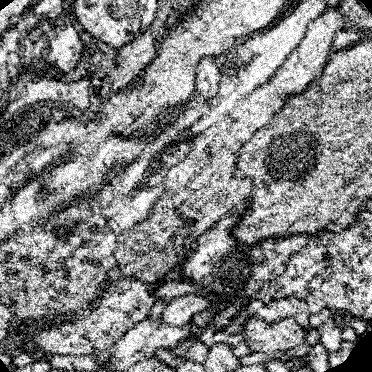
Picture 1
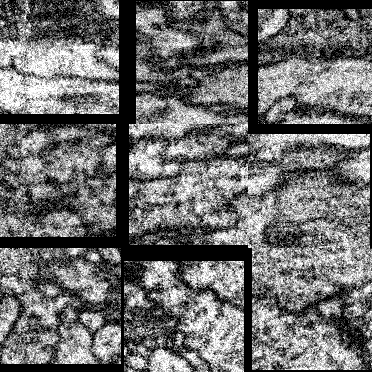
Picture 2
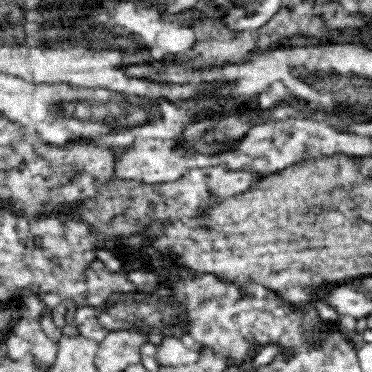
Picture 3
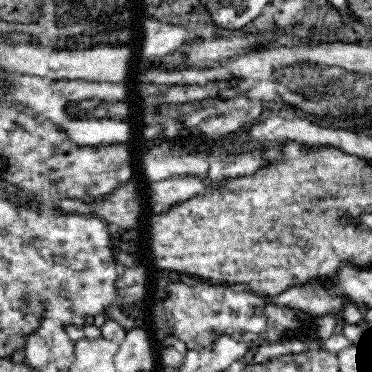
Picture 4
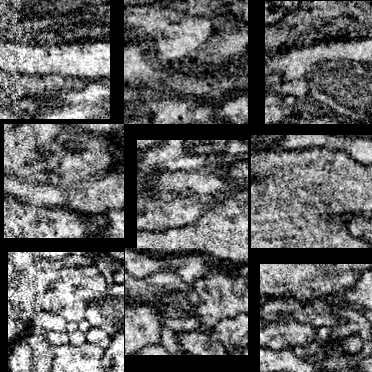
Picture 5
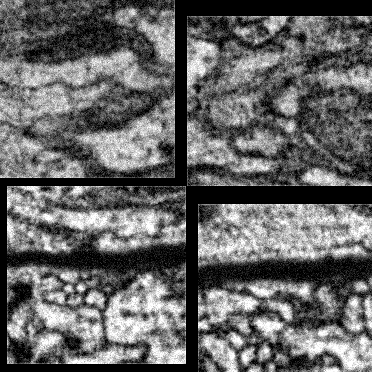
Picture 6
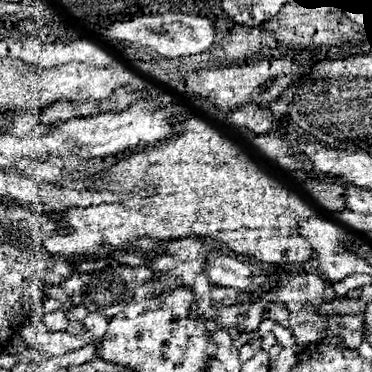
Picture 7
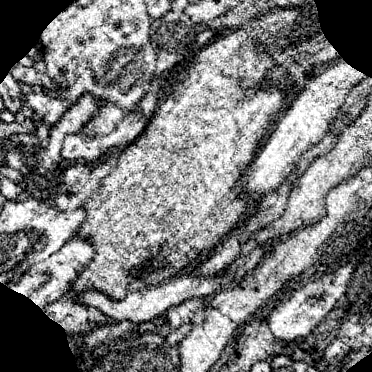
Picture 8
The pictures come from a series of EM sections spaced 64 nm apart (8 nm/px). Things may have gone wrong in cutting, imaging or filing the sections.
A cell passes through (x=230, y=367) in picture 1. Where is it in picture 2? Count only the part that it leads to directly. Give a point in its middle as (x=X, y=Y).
(x=111, y=341)

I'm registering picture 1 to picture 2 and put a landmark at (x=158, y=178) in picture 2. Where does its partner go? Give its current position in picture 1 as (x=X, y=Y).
(x=158, y=202)

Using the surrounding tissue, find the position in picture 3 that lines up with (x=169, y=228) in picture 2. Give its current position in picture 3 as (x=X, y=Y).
(x=165, y=232)

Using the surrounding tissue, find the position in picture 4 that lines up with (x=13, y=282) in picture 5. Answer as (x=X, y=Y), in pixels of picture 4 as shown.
(x=24, y=277)

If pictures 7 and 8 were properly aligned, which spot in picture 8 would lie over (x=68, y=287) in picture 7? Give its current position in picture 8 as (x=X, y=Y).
(x=200, y=19)

